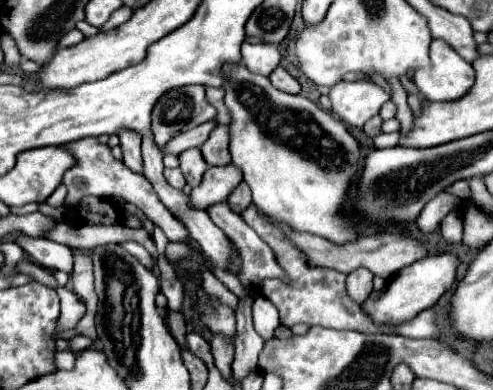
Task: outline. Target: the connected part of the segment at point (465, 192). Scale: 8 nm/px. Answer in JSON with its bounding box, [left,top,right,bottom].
[448,180,470,200]

